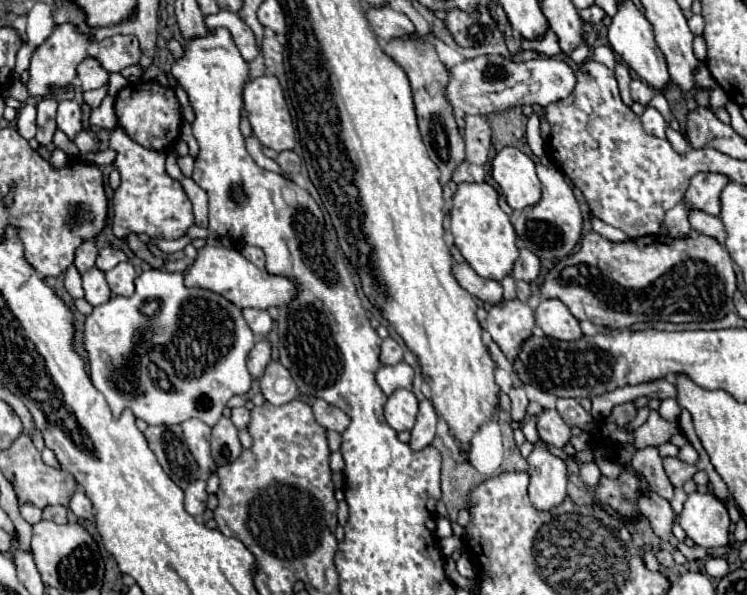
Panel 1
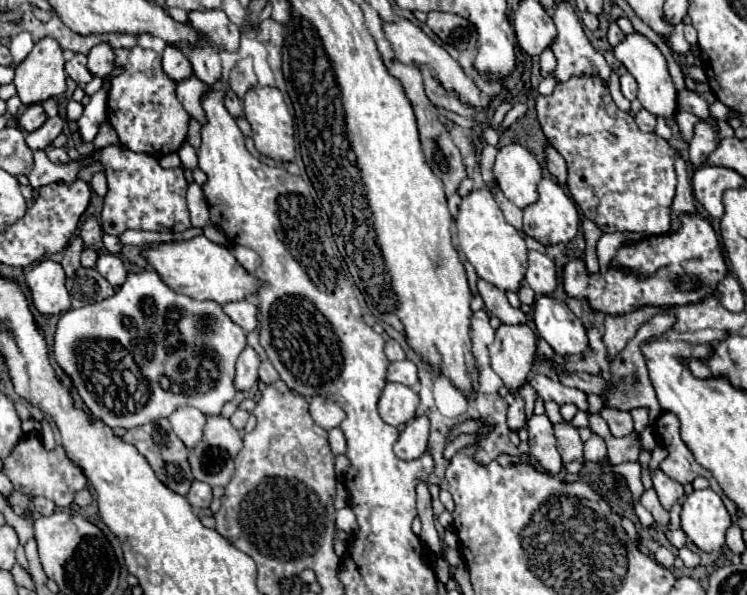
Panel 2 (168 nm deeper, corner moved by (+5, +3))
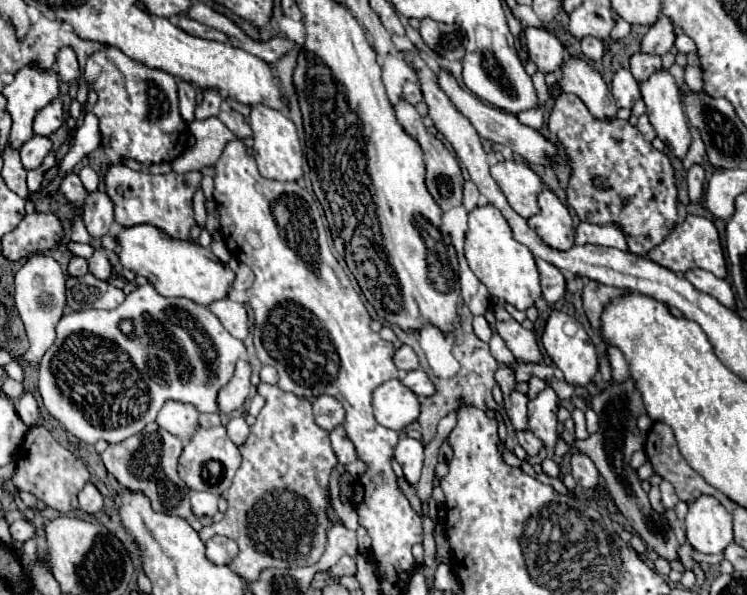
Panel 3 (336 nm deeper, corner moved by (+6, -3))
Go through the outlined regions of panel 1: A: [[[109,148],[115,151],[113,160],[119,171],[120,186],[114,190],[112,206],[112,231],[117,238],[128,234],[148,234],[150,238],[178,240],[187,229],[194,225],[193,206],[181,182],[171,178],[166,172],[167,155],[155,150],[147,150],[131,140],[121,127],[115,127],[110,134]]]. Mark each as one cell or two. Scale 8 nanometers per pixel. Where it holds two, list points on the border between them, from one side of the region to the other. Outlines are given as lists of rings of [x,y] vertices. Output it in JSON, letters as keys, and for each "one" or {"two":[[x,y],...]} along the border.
{"A":"one"}

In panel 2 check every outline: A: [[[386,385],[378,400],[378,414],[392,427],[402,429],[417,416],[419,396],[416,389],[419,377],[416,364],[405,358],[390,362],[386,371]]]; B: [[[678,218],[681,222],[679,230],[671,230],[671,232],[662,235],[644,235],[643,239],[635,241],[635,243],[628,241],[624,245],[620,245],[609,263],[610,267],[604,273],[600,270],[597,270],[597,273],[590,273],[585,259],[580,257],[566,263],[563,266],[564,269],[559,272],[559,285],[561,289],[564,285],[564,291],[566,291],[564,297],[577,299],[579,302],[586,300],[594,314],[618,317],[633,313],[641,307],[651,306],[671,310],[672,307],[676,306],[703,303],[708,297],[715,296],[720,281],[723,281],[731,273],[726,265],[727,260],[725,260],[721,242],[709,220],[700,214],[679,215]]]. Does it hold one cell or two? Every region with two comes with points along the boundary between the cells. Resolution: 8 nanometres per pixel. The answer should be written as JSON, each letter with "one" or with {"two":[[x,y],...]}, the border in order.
{"A":{"two":[[387,382],[401,382],[415,389]]},"B":"one"}

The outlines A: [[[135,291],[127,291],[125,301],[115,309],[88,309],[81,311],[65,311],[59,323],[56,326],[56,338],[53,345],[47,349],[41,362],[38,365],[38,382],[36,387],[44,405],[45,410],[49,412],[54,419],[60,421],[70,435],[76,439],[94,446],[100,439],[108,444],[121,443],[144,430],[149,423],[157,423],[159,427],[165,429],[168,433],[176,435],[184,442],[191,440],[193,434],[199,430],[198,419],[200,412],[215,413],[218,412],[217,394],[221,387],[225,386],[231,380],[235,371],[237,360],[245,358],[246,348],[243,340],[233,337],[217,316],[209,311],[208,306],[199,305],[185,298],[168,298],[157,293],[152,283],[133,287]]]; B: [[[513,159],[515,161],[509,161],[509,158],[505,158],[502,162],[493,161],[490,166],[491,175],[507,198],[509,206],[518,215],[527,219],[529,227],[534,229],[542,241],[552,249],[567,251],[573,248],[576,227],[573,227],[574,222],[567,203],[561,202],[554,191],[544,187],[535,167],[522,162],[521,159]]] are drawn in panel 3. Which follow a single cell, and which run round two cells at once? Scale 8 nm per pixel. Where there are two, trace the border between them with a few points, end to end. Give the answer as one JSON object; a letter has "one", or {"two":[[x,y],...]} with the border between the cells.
{"A":{"two":[[199,412],[188,402],[168,399],[158,410],[154,421]]},"B":{"two":[[544,188],[537,196],[540,210],[528,220]]}}

